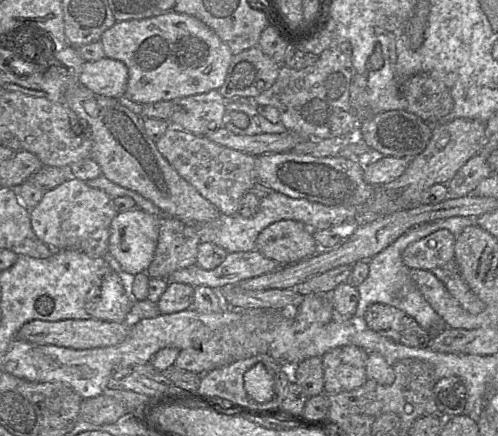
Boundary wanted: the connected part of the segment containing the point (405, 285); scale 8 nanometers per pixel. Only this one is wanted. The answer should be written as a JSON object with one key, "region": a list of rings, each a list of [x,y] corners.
{"region":[[[455,216],[418,225],[401,235],[391,245],[369,259],[369,274],[367,278],[357,286],[360,297],[354,317],[356,317],[358,321],[362,321],[365,311],[370,305],[381,303],[404,311],[407,315],[415,319],[427,332],[432,332],[432,327],[441,330],[444,328],[445,330],[447,328],[446,323],[426,301],[412,280],[411,268],[404,264],[402,253],[411,243],[421,240],[440,229],[447,229],[457,237],[466,227],[475,224],[476,218],[477,217],[471,216]]]}

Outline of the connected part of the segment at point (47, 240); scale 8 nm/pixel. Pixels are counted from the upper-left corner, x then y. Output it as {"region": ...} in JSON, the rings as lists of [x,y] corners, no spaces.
{"region":[[[68,178],[58,187],[45,191],[39,204],[30,209],[30,223],[37,238],[52,249],[74,249],[92,258],[108,257],[110,225],[117,215],[110,198],[104,191],[91,188],[85,181]]]}

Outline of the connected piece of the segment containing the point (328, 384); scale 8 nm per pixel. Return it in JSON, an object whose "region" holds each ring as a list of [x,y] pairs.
{"region":[[[354,345],[339,346],[322,356],[324,392],[326,395],[352,391],[368,380],[368,352]]]}

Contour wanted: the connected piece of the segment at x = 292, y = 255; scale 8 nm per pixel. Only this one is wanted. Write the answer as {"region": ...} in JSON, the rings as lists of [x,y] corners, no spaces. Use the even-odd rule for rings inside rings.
{"region":[[[295,220],[272,223],[258,236],[256,250],[280,265],[297,263],[318,252],[313,231]]]}

